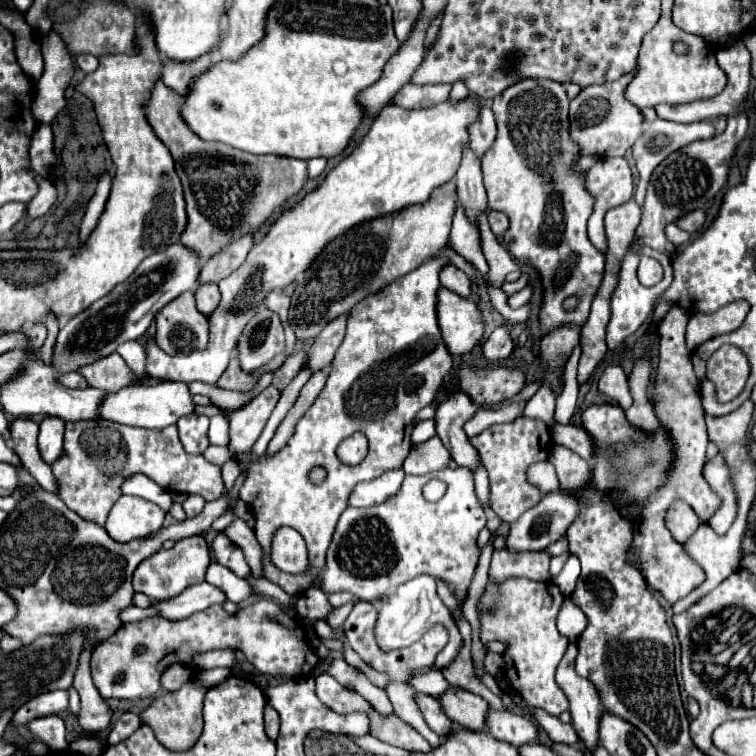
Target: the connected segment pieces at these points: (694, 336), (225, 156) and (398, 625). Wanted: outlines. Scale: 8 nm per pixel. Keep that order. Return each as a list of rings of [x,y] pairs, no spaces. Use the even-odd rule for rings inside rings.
[[[737,300],[713,314],[693,314],[687,324],[687,348],[695,350],[707,338],[737,330],[743,324],[747,312],[749,304],[745,300]]]
[[[157,82],[145,110],[155,134],[173,154],[185,190],[189,222],[181,244],[189,246],[201,258],[201,264],[205,264],[225,250],[231,240],[241,238],[241,234],[255,234],[265,226],[269,216],[305,186],[307,162],[283,156],[255,156],[221,142],[205,142],[189,130],[181,118],[181,106],[183,98],[163,82]]]
[[[417,576],[401,586],[397,586],[395,592],[385,594],[385,598],[381,598],[381,610],[379,610],[379,618],[377,618],[377,626],[375,626],[375,638],[377,644],[381,646],[381,650],[389,652],[389,650],[397,650],[397,648],[405,648],[411,646],[413,642],[417,642],[433,624],[443,624],[449,630],[449,642],[447,646],[437,654],[435,662],[433,662],[433,670],[443,670],[447,668],[457,654],[463,648],[463,638],[459,634],[459,628],[455,624],[455,620],[451,618],[451,612],[447,610],[447,606],[441,602],[441,598],[435,592],[435,578],[433,576]]]

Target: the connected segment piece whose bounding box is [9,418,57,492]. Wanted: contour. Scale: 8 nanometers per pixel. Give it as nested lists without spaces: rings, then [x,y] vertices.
[[[17,418],[11,424],[11,438],[9,446],[13,446],[15,454],[19,456],[21,464],[29,470],[29,474],[35,476],[35,480],[49,492],[57,490],[57,484],[51,474],[51,466],[41,460],[41,454],[37,450],[37,434],[39,426],[29,418]]]

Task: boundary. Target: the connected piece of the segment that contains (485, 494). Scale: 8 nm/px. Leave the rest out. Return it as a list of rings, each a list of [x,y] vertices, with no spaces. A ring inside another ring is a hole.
[[[481,466],[473,474],[475,474],[475,492],[477,492],[477,498],[483,504],[483,508],[487,510],[489,508],[489,480],[487,480],[487,472]]]

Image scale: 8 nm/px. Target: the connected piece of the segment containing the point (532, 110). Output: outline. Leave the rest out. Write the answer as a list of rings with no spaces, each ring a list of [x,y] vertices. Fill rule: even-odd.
[[[525,78],[509,86],[509,90],[493,98],[493,114],[499,132],[493,148],[481,160],[489,208],[505,212],[511,220],[511,226],[505,234],[507,250],[519,264],[527,264],[541,274],[545,298],[539,322],[543,334],[555,330],[561,324],[583,324],[589,316],[593,294],[597,294],[605,272],[605,254],[597,250],[587,236],[587,220],[593,212],[593,196],[589,196],[585,188],[585,172],[573,170],[581,154],[579,146],[569,138],[569,102],[571,100],[567,96],[565,84],[559,82]],[[553,196],[559,196],[561,204],[551,204]],[[569,296],[577,296],[579,304],[575,310],[565,312],[563,300]]]

